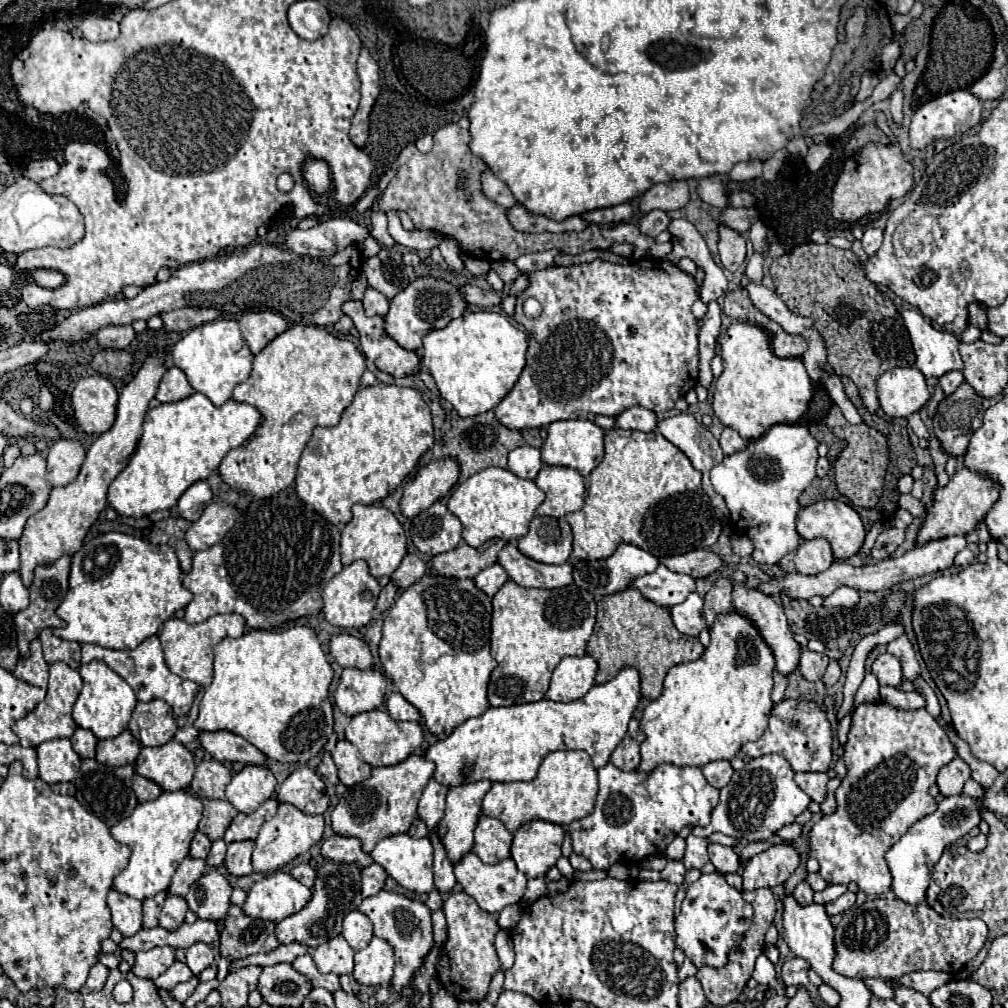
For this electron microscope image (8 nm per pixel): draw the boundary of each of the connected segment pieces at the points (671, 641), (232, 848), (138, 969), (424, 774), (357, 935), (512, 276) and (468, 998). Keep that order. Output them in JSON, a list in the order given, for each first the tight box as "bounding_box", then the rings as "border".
[{"bounding_box":[586,588,704,698],"border":[[[628,588],[624,592],[604,596],[598,602],[596,626],[588,640],[586,652],[598,662],[596,682],[604,684],[612,680],[620,668],[634,666],[640,672],[642,680],[642,696],[658,698],[664,690],[664,678],[668,670],[676,664],[690,662],[702,656],[704,646],[694,636],[684,636],[676,630],[670,610],[666,606],[654,604],[644,598],[636,588]]]},{"bounding_box":[226,840,254,876],"border":[[[242,840],[242,842],[232,842],[228,844],[226,852],[226,868],[234,876],[246,876],[254,872],[252,866],[252,850],[254,850],[254,840]]]},{"bounding_box":[132,946,174,980],"border":[[[158,946],[146,952],[136,954],[136,962],[132,966],[132,972],[140,978],[154,980],[162,972],[168,970],[168,966],[174,962],[174,948],[172,946]]]},{"bounding_box":[332,752,434,852],"border":[[[418,752],[400,764],[374,768],[368,780],[348,788],[346,794],[340,798],[338,806],[332,812],[334,832],[342,836],[360,838],[364,852],[370,852],[384,836],[406,832],[412,820],[416,818],[418,800],[432,776],[434,776],[434,762],[426,760],[424,754]]]},{"bounding_box":[342,910,372,950],"border":[[[352,910],[346,918],[344,918],[344,930],[342,936],[346,938],[346,942],[354,948],[354,950],[362,950],[368,946],[368,942],[372,940],[372,922],[366,914],[362,914],[360,910]]]},{"bounding_box":[494,260,520,282],"border":[[[508,260],[494,262],[494,268],[496,268],[496,272],[500,274],[500,278],[502,278],[504,282],[514,282],[514,280],[520,276],[520,270],[518,270],[512,262],[508,262]]]},{"bounding_box":[438,892,500,1002],"border":[[[450,892],[442,910],[448,922],[448,938],[438,962],[438,982],[458,1002],[480,1002],[488,994],[492,976],[500,970],[500,960],[494,950],[494,936],[500,930],[498,914],[480,910],[476,900],[466,892]]]}]

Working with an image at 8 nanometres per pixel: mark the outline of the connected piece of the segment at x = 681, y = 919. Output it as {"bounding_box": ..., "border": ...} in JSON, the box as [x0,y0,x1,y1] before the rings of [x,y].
{"bounding_box":[674,874,752,966],"border":[[[702,874],[696,882],[686,890],[686,898],[682,902],[680,916],[674,922],[676,928],[676,946],[680,946],[686,956],[700,966],[724,966],[726,954],[738,944],[742,934],[752,924],[752,906],[742,900],[740,892],[728,886],[722,874]]]}

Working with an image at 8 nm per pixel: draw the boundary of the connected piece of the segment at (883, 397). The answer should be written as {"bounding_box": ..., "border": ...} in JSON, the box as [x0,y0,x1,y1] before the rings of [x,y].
{"bounding_box":[878,368,930,418],"border":[[[894,368],[878,378],[878,400],[884,414],[890,418],[906,418],[928,402],[930,394],[926,388],[924,374],[910,368]]]}

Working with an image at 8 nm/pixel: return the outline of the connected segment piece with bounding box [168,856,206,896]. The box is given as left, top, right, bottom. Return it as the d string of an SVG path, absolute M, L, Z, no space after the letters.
M186 856L182 860L182 864L178 866L174 878L172 878L168 894L172 894L172 896L184 896L188 892L190 884L196 882L204 874L204 870L206 870L206 860Z

